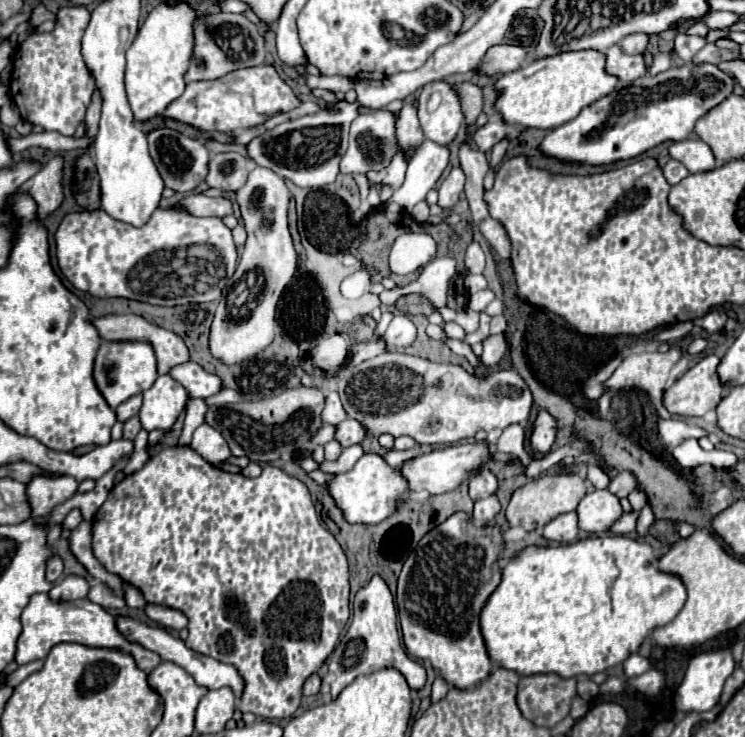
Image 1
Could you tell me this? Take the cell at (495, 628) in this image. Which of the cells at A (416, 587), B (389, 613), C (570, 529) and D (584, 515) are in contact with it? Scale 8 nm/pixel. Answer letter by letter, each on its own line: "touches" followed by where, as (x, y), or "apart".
A: touches (479, 621)
B: apart
C: touches (565, 543)
D: touches (597, 535)

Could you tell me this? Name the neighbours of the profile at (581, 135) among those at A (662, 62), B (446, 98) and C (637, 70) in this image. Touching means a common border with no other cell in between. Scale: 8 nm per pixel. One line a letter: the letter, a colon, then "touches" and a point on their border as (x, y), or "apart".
A: touches (659, 73)
B: apart
C: touches (632, 80)

